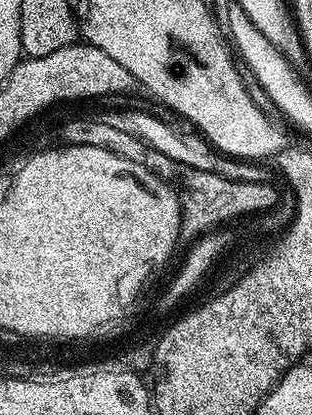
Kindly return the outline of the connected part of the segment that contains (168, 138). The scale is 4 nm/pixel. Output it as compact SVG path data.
M111 109L99 113L97 119L122 132L128 132L129 135L135 135L137 138L149 142L151 146L157 148L157 151L164 152L169 159L174 159L199 171L211 171L223 178L241 182L268 182L270 180L268 169L259 166L258 162L230 158L226 154L212 149L210 142L202 134L191 129L185 131L179 127L176 128L145 111L139 109Z

